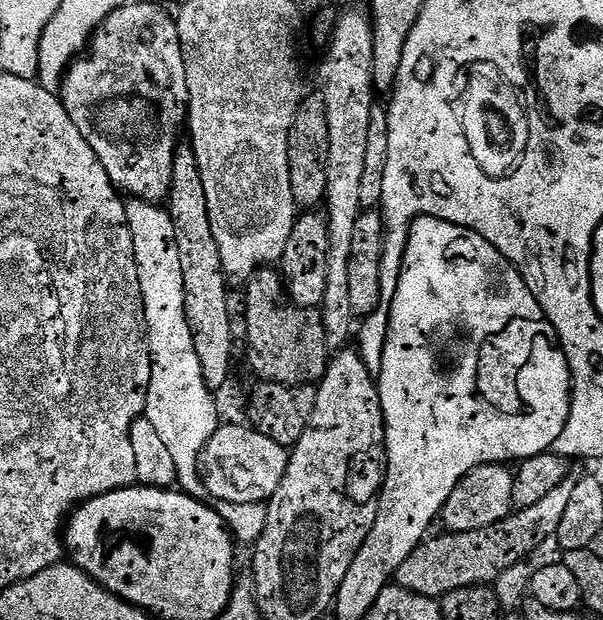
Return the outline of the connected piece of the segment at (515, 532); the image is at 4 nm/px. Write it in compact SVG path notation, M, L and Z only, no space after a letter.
M567 476L560 488L552 488L544 500L515 509L504 520L488 528L459 534L442 532L439 538L431 537L423 541L421 546L414 549L412 556L400 564L396 575L397 585L413 594L441 600L456 588L494 584L502 572L529 557L534 550L547 545L557 535L578 481L577 477Z

